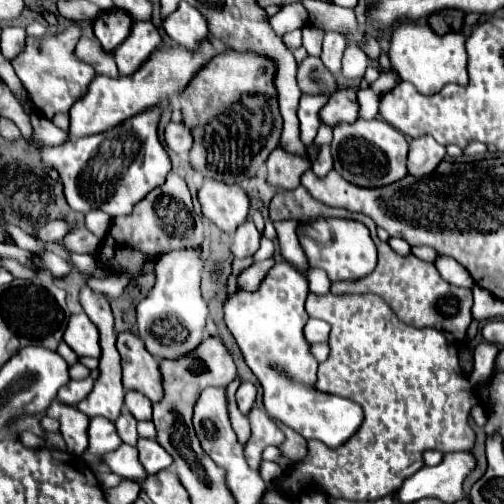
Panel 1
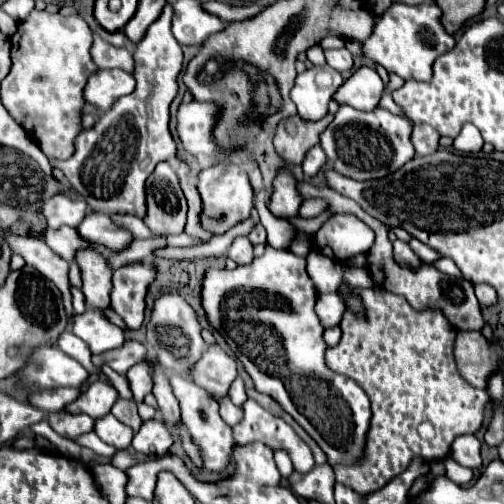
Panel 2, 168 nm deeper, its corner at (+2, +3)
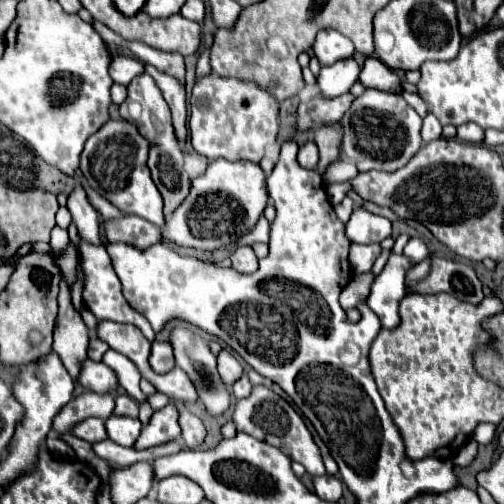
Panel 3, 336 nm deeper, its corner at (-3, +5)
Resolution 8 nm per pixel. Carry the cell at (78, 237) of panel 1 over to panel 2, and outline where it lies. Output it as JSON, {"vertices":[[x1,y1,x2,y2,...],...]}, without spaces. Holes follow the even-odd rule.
{"vertices":[[89,212,77,226,77,232,81,238,89,242,107,246,109,252,123,250,131,242,131,234,127,230,117,228,107,214,97,214,97,212]]}

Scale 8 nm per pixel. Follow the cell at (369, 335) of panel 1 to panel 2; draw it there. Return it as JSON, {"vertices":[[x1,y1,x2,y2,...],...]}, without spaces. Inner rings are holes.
{"vertices":[[353,288,353,294,359,296,363,304,363,314,355,314,351,308,345,308,343,320,339,324,343,336,335,348,329,348,325,352,325,362,333,372,353,378,371,400,373,416,361,460,349,466,347,464,333,466,337,482,349,486,361,496,367,496,383,488,397,474,401,474,413,458,421,456,427,462,443,460,449,454,449,446,457,436,475,434,481,428,483,408,489,396,485,390,473,388,457,374,453,360,453,342,457,332,455,328,451,328,451,324,445,320,441,312,433,310,417,312,409,306,409,302,403,296,395,296,381,288],[423,422,429,422,435,430,435,436,431,440,423,440,419,436,417,428]]}

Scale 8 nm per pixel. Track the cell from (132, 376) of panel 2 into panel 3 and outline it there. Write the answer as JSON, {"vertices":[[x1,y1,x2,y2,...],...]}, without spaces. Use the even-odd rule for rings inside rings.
{"vertices":[[152,342,152,354,150,354,150,364,154,368,154,372,162,374,162,372,170,372,176,364,174,364,174,352,172,352,172,344,170,342]]}

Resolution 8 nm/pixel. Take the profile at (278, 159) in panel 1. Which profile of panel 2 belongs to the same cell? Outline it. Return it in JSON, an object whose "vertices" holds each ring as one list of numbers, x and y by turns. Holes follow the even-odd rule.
{"vertices":[[331,114,317,122,305,122,299,116,281,120,281,124,277,126,277,134,273,138,277,154,287,164,301,164,307,150,319,144,319,136,329,126,331,120,333,120]]}

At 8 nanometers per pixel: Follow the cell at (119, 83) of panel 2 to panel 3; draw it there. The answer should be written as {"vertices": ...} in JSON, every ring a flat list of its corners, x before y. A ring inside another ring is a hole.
{"vertices":[[116,54,112,58,112,64,110,64,110,76,114,82,118,84,124,84,128,86,132,82,132,78,140,76,146,72,146,64,140,62,138,58,134,56,128,56,128,54]]}

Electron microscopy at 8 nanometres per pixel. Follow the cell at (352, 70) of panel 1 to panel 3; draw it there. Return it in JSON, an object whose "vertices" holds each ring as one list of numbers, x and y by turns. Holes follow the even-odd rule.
{"vertices":[[330,28,330,30,320,30,316,34,312,50,320,66,330,66,338,62,338,58,350,58,354,54,354,44,350,42,350,38]]}

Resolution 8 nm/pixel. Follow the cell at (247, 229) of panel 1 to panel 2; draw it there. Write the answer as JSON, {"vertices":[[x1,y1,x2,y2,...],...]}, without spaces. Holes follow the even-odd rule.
{"vertices":[[237,236,229,246,227,256,237,264,249,264,253,260,253,244,249,242,247,236]]}

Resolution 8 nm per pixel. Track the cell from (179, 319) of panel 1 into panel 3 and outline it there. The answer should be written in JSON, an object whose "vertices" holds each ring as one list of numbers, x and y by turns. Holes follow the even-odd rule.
{"vertices":[[182,328,172,330,170,344,174,346,176,366,180,366,188,374,188,378,194,382,194,386,198,390,198,398,204,402,206,412,210,416,222,416,230,408,230,390,222,382,222,378,220,378,220,374,216,370,216,356,210,352,208,344,202,340,200,334,196,334,192,330,182,330]]}

